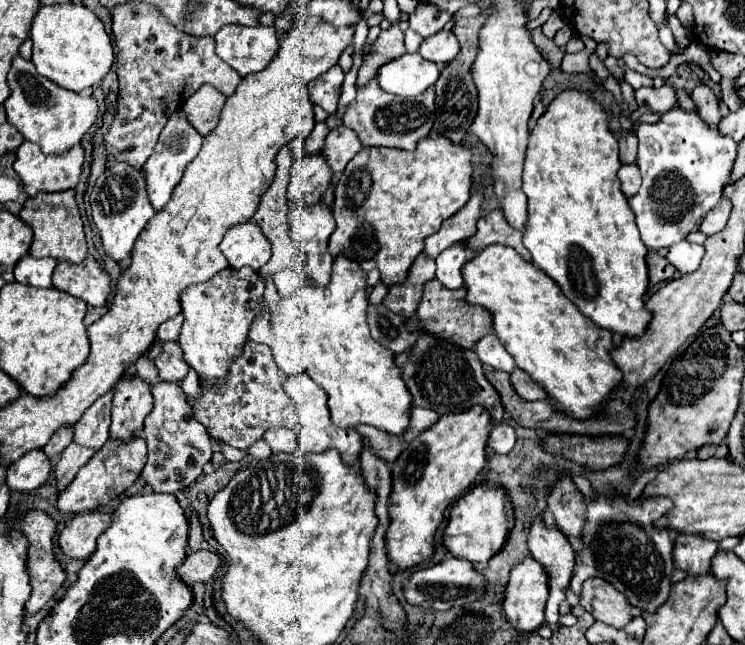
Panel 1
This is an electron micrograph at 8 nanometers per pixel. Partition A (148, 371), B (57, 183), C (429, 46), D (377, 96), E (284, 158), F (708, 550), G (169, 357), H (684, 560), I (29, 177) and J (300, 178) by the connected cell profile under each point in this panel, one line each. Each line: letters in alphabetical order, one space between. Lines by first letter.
A
B I
C
D
E
F H
G
J

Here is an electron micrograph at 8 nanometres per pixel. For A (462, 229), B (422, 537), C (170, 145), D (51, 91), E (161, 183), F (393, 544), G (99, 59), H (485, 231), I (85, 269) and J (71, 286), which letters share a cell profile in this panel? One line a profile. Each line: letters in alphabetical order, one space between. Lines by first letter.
A
B F
C E
D
G
H
I J

